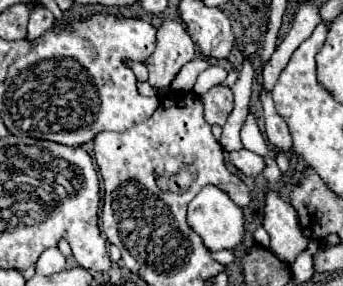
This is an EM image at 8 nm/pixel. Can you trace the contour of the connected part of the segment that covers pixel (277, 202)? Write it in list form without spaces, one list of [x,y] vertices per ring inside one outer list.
[[[273,190],[265,192],[263,228],[271,236],[269,250],[287,264],[293,264],[295,258],[309,244],[309,238],[305,238],[299,228],[297,212],[289,202],[283,202]]]

